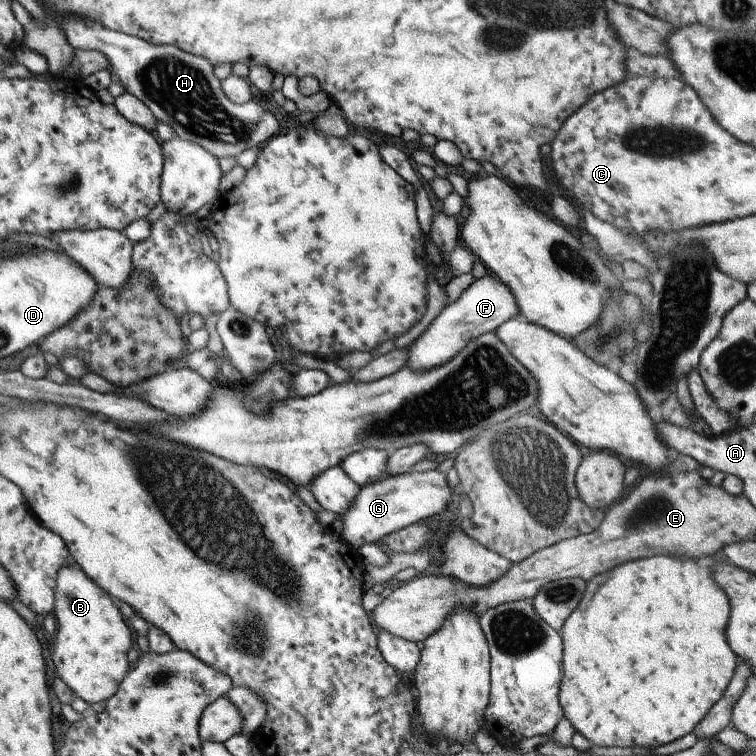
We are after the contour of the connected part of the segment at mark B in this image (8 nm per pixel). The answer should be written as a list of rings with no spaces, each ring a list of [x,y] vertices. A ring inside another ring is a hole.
[[[73,563],[60,566],[54,578],[52,616],[55,632],[51,640],[51,659],[57,677],[65,682],[74,696],[92,708],[95,702],[113,696],[126,675],[130,664],[125,654],[129,648],[134,648],[134,632],[123,621],[109,595]]]

